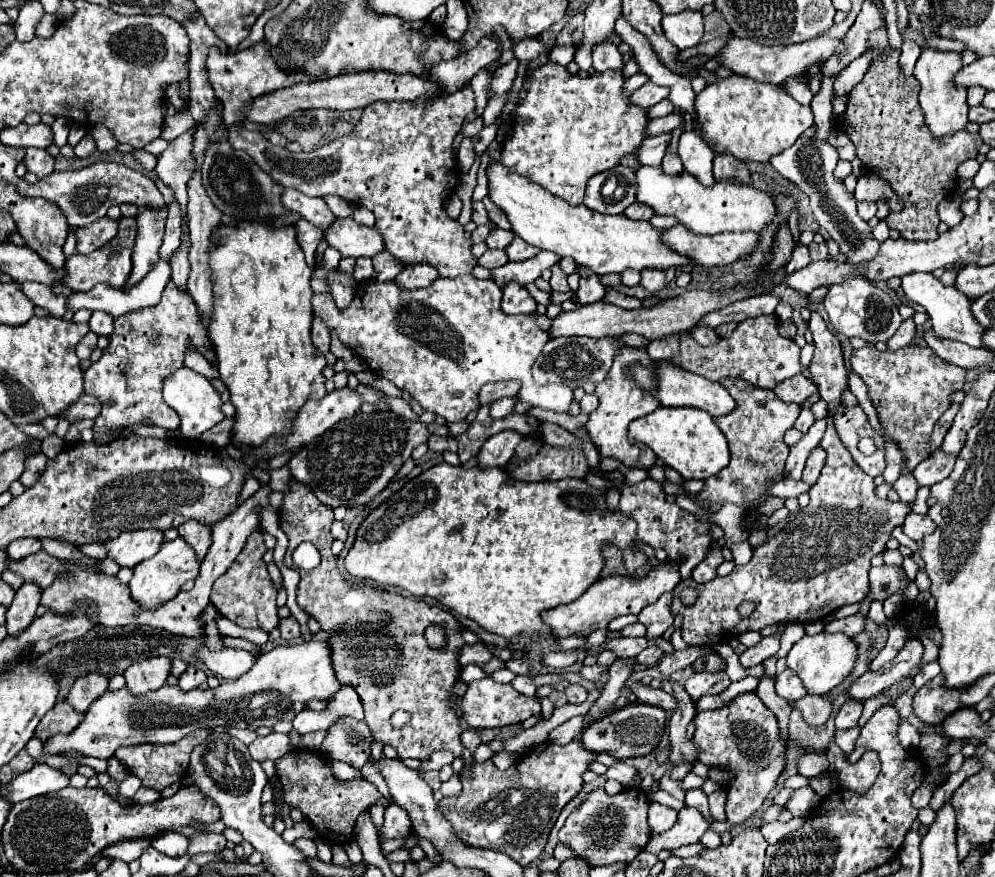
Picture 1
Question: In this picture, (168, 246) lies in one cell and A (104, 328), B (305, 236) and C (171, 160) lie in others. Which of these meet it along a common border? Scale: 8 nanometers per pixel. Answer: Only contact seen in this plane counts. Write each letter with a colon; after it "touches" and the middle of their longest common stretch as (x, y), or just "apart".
A: apart
B: apart
C: touches (180, 213)

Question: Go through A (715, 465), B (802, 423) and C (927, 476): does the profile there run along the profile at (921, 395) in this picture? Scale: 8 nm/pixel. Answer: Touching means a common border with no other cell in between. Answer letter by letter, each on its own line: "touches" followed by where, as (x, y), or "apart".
A: apart
B: apart
C: touches (919, 463)

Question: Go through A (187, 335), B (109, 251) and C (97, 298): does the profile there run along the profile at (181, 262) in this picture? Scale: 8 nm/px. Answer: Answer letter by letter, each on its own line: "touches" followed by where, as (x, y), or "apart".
A: touches (176, 285)
B: apart
C: touches (170, 270)

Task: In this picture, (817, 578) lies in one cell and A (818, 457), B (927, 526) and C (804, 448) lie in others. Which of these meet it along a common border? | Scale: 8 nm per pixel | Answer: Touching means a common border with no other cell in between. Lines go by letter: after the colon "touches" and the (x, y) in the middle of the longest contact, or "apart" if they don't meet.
A: touches (823, 465)
B: touches (905, 516)
C: touches (823, 432)

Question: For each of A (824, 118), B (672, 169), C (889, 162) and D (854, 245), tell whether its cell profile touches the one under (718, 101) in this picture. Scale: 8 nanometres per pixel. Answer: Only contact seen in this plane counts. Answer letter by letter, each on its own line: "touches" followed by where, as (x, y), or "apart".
A: touches (813, 113)
B: apart
C: apart
D: touches (783, 150)

